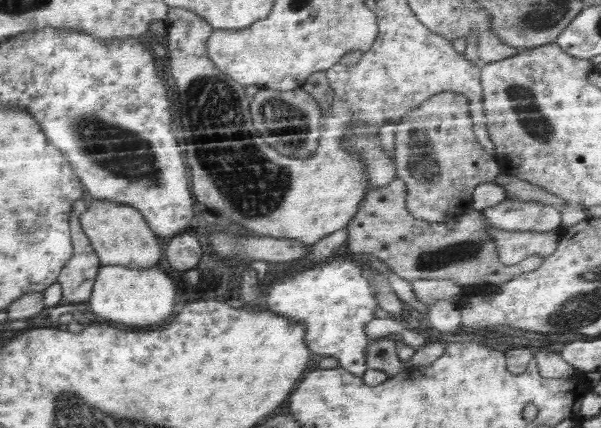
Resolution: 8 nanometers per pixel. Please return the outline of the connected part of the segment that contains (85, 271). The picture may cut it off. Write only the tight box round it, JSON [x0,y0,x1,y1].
[58,193,101,304]

